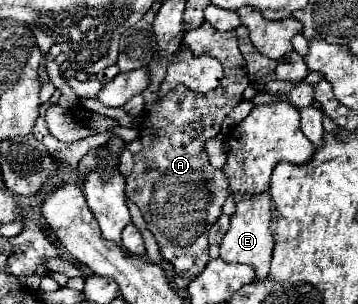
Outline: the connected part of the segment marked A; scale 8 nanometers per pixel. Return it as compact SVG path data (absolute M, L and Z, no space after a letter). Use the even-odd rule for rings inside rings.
M203 22L199 28L185 32L181 46L189 48L193 56L208 54L217 58L223 64L225 78L207 94L177 86L163 96L159 88L175 54L159 56L149 64L149 86L143 92L145 108L137 124L142 148L135 154L135 166L126 180L126 195L138 206L144 220L151 222L151 232L157 238L161 256L177 270L175 284L187 288L209 262L207 232L221 216L221 206L229 196L227 176L209 164L205 142L219 134L223 118L243 100L249 78L245 60L237 48L235 30L217 32L209 22Z

